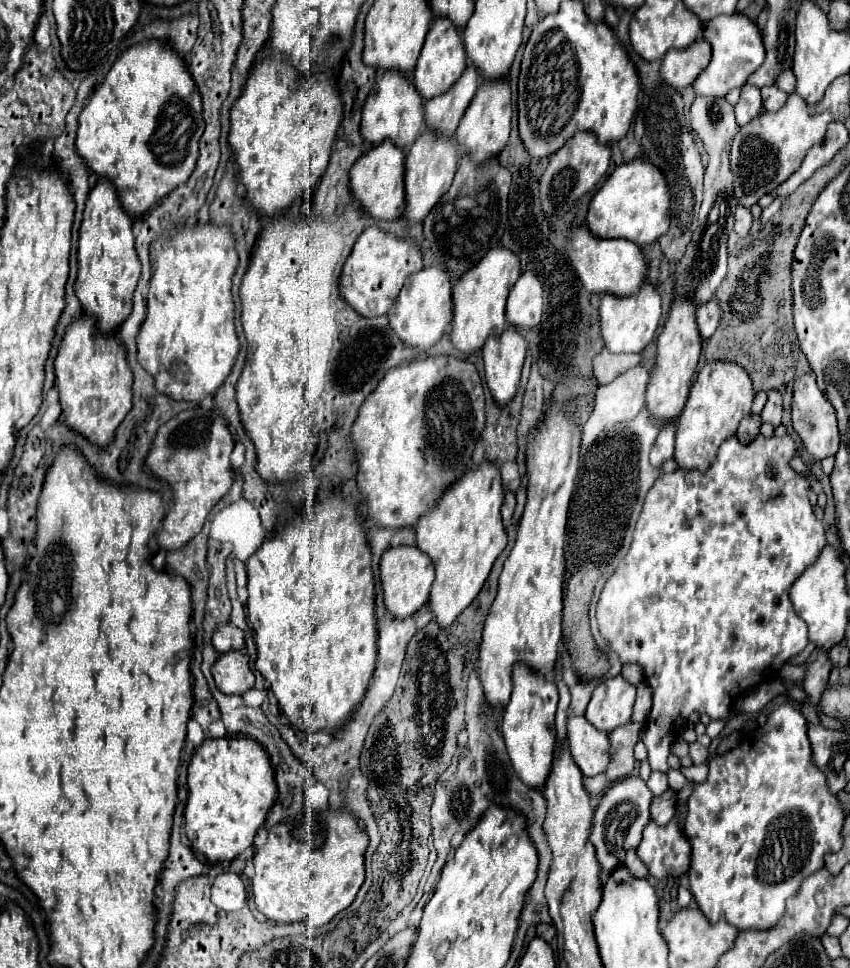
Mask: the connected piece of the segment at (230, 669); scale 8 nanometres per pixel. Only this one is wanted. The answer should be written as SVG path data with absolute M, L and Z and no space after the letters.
M234 650L222 654L212 668L216 686L220 692L242 696L246 690L254 688L254 674L250 670L250 656L244 650Z

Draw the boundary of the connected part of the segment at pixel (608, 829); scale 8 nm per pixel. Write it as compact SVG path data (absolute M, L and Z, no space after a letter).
M626 778L614 786L610 786L606 790L606 794L602 796L596 812L594 812L594 822L592 822L592 834L590 840L596 848L596 858L602 866L602 876L608 878L614 870L618 870L624 862L624 852L630 848L638 848L640 840L642 840L642 830L650 820L650 800L652 800L652 792L648 790L648 786L638 778Z

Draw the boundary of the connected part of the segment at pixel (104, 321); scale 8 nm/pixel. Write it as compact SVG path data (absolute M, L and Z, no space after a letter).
M100 178L92 188L78 240L78 278L76 296L88 316L96 316L102 332L116 332L130 314L132 294L140 278L140 264L134 252L132 216L122 208L108 178Z

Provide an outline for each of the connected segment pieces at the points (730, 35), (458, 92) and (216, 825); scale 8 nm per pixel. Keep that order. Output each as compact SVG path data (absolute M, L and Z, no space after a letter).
M732 14L732 16L718 16L704 24L702 38L712 46L712 60L706 66L706 70L696 78L694 90L698 96L726 96L732 88L744 86L748 76L756 72L764 62L764 46L762 46L762 34L754 20L750 20L744 14Z
M468 64L468 68L458 78L458 84L454 84L450 92L444 92L434 100L426 100L426 126L442 134L454 134L478 86L480 86L478 70L474 70L474 66Z
M246 736L206 738L204 744L196 748L188 766L188 804L184 812L186 836L192 842L192 846L210 862L224 860L230 862L252 846L256 830L264 824L268 808L274 804L274 798L276 798L274 770L270 766L268 754L256 740L250 740Z

